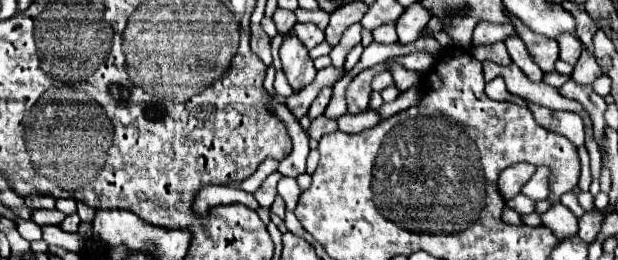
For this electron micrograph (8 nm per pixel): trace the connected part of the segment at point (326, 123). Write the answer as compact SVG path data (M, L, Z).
M319 116L311 122L307 134L309 138L315 138L315 140L321 140L323 134L329 134L329 132L335 132L337 130L337 120L331 120L327 116Z

